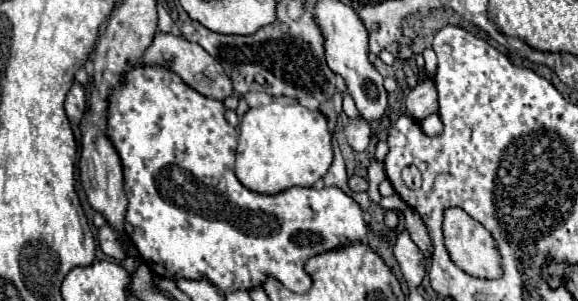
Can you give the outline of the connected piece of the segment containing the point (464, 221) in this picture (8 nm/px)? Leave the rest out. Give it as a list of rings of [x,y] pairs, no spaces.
[[[447,208],[443,216],[443,234],[445,234],[445,246],[451,256],[451,260],[469,276],[475,278],[501,278],[501,254],[497,248],[495,238],[487,228],[483,228],[477,220],[473,220],[463,208]]]

